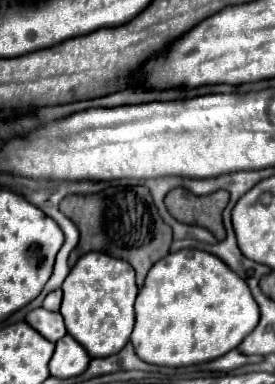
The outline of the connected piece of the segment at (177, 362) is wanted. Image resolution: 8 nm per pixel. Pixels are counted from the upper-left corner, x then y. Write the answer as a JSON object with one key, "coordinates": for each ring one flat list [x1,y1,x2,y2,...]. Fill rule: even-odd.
{"coordinates":[[180,250,156,262,138,292,134,310,135,324,130,342,134,344,136,354,148,364,174,368,202,364,224,356,258,324,258,304,254,302,246,282,242,282,242,278,238,278,238,274,234,274,220,258,214,258,214,254,204,250]]}

